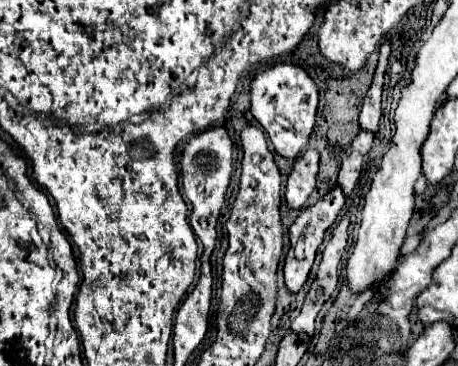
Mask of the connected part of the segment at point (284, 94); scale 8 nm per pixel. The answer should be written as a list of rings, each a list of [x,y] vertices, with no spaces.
[[[275,64],[273,68],[257,74],[251,82],[251,112],[265,128],[277,154],[297,158],[307,146],[309,134],[315,126],[319,106],[319,90],[313,78],[295,64]]]

